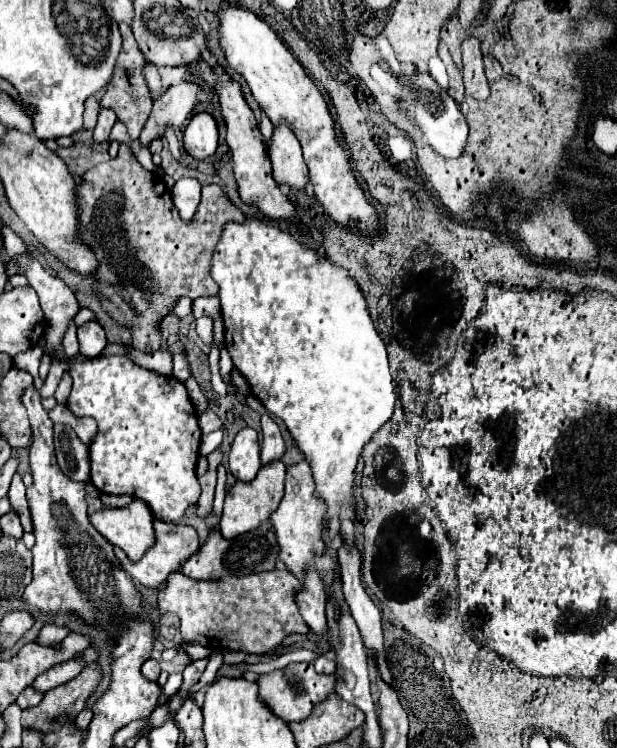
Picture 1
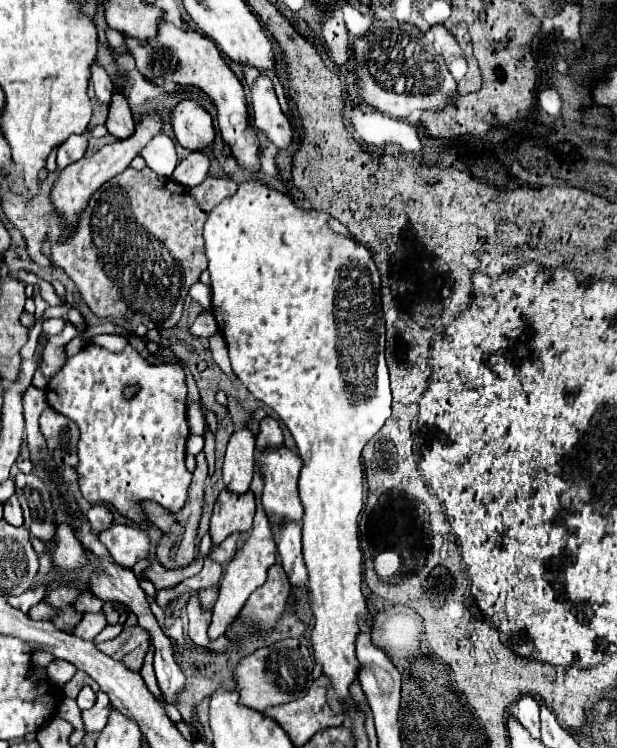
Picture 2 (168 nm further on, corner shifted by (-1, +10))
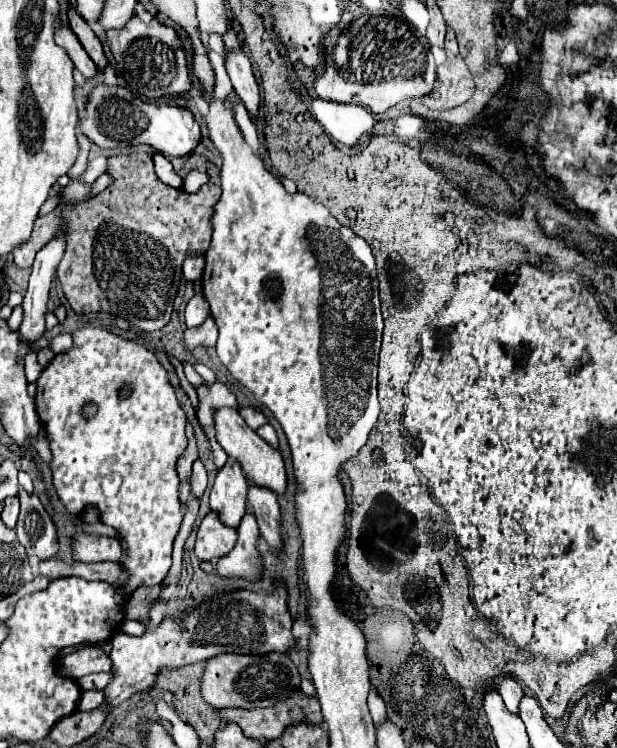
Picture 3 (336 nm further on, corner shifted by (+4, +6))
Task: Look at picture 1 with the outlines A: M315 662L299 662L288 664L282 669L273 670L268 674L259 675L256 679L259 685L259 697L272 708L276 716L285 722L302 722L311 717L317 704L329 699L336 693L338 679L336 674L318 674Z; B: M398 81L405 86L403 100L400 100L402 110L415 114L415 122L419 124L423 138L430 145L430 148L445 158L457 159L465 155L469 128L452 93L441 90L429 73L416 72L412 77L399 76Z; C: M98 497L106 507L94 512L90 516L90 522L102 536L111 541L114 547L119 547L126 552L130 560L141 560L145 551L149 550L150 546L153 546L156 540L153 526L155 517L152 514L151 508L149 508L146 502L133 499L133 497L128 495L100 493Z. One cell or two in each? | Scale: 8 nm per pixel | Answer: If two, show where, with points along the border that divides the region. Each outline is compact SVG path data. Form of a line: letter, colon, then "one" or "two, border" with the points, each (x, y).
A: one
B: one
C: two, border (133, 500), (124, 506), (106, 507)

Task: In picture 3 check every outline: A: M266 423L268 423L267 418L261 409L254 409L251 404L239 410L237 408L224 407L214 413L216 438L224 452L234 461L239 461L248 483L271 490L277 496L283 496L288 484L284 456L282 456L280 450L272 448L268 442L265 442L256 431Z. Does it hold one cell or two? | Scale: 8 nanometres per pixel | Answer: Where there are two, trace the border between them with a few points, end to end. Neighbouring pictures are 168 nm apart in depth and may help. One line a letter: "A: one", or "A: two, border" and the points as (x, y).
A: two, border (238, 410), (242, 419), (256, 431)

